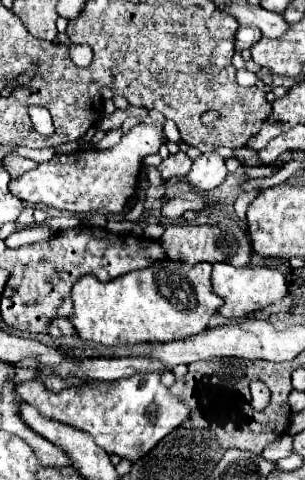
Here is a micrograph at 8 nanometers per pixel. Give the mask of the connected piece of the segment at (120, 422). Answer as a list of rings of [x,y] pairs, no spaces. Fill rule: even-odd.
[[[158,372],[136,374],[114,382],[94,382],[88,386],[72,386],[62,392],[48,390],[38,380],[28,380],[16,386],[20,400],[36,406],[42,416],[72,424],[94,436],[96,444],[108,454],[118,454],[130,462],[150,452],[166,434],[190,418],[190,406],[178,400],[162,382]]]

